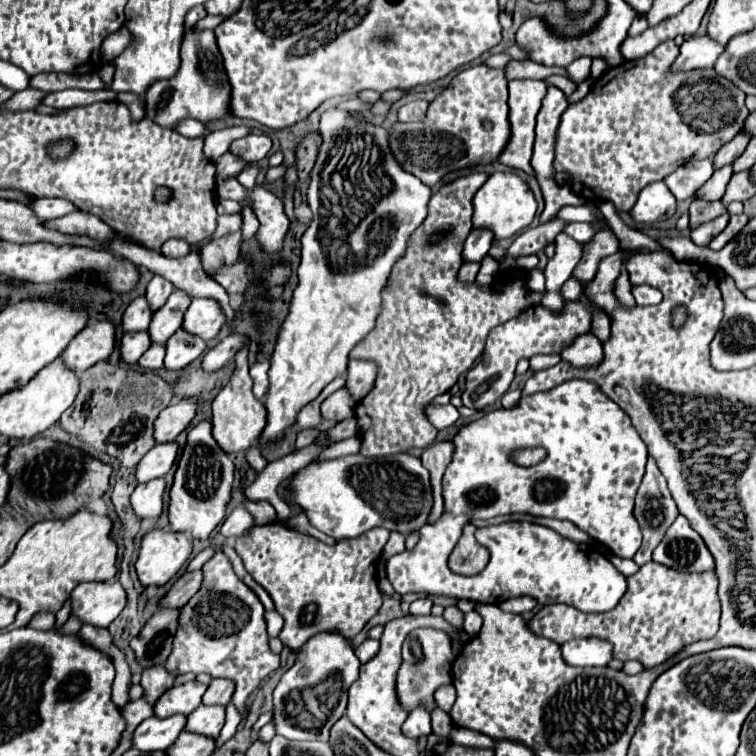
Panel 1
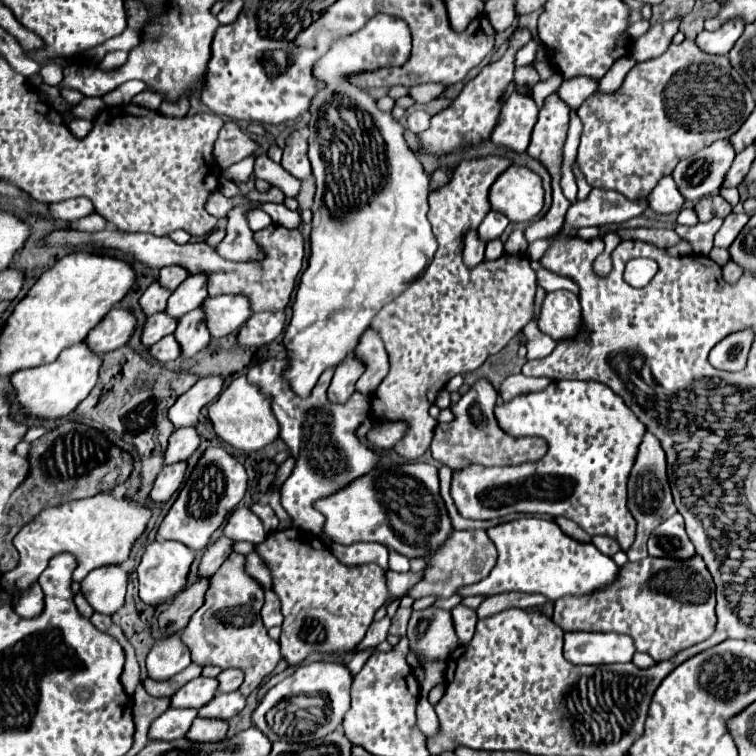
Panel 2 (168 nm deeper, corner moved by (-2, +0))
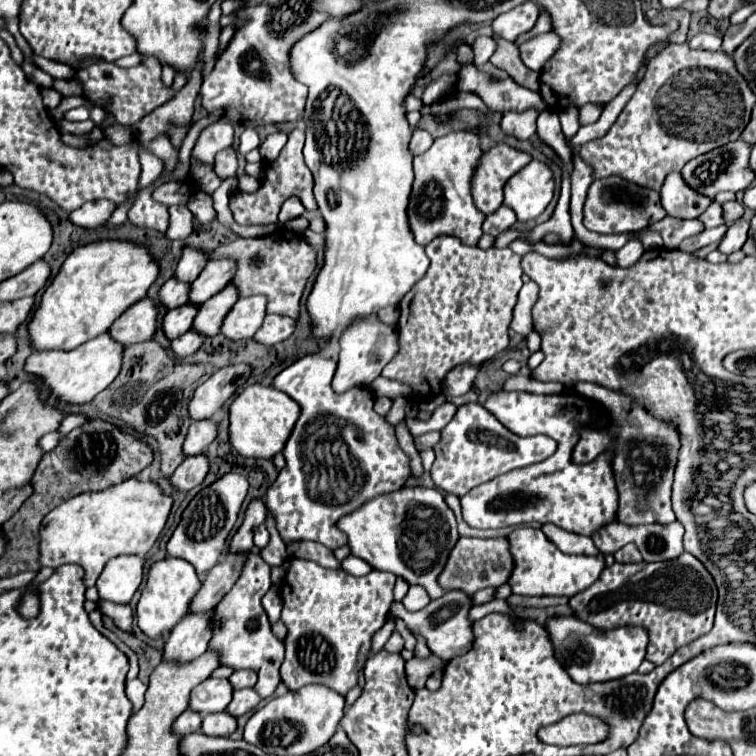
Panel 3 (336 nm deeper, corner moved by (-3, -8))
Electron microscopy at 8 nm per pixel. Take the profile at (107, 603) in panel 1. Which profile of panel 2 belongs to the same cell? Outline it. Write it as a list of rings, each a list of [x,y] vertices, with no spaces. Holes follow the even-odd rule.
[[[104,565],[88,573],[82,581],[82,593],[94,611],[112,615],[120,605],[124,605],[124,595],[128,587],[128,573],[120,565]]]

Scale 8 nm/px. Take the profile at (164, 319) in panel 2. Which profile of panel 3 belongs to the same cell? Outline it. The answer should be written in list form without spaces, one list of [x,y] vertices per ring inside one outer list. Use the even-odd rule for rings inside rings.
[[[189,303],[167,311],[165,317],[163,317],[163,323],[161,323],[161,329],[163,329],[165,337],[173,341],[173,339],[181,337],[181,333],[187,333],[191,329],[195,313],[197,313],[197,307],[193,307]]]

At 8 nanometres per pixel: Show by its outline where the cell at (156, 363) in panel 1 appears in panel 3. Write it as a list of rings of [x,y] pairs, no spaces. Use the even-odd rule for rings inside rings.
[[[189,329],[185,335],[181,335],[181,337],[177,337],[177,339],[171,341],[171,351],[173,351],[177,357],[185,359],[185,357],[193,355],[193,353],[201,347],[201,343],[203,343],[203,337],[201,337],[197,331]]]

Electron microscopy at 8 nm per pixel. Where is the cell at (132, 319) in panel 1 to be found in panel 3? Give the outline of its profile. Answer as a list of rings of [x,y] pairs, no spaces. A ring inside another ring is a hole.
[[[169,279],[159,289],[159,301],[167,309],[175,309],[175,307],[185,305],[187,303],[187,295],[189,295],[189,285],[187,283],[179,283],[175,279]]]

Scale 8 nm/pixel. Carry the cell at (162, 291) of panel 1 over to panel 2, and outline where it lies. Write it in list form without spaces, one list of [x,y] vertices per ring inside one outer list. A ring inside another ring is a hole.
[[[168,265],[168,267],[162,267],[162,269],[160,269],[158,283],[164,285],[164,287],[168,287],[170,291],[174,291],[188,275],[190,275],[190,273],[188,273],[184,267],[180,267],[180,265]]]

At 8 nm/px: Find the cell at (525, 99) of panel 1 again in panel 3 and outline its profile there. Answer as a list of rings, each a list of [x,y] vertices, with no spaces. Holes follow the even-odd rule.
[[[527,109],[523,113],[503,113],[501,129],[503,129],[503,133],[517,137],[519,141],[529,141],[535,135],[537,115],[539,113],[533,109]]]

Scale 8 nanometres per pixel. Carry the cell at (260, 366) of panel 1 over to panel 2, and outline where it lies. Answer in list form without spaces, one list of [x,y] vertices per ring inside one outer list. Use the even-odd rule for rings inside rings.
[[[286,352],[253,364],[246,374],[250,383],[256,383],[262,393],[272,395],[272,409],[276,419],[280,421],[280,439],[288,445],[290,457],[294,457],[296,465],[290,477],[284,481],[280,491],[280,501],[286,513],[292,517],[294,527],[318,535],[324,527],[324,515],[314,507],[318,499],[330,497],[350,485],[354,479],[370,473],[380,463],[380,455],[370,447],[362,445],[356,437],[358,427],[362,425],[370,411],[370,399],[355,391],[348,403],[332,403],[328,401],[326,389],[332,379],[332,369],[326,369],[312,389],[310,397],[298,397],[290,385],[282,378],[282,373],[288,369]]]

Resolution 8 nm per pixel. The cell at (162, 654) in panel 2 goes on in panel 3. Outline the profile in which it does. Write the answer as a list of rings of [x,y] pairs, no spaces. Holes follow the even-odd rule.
[[[189,613],[185,615],[171,631],[163,647],[163,661],[175,661],[177,665],[185,665],[207,651],[207,643],[211,639],[209,631],[209,617],[207,613]]]

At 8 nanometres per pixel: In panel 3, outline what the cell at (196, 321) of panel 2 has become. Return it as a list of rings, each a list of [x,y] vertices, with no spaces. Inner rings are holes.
[[[227,285],[223,291],[213,295],[199,307],[197,317],[193,321],[193,329],[197,329],[197,333],[205,333],[205,339],[215,337],[235,301],[237,301],[237,289],[233,285]]]

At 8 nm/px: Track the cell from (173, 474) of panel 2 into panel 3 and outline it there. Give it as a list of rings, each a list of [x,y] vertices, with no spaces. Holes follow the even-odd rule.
[[[205,455],[187,457],[175,469],[175,473],[169,477],[169,481],[171,481],[171,485],[177,491],[189,491],[189,489],[193,489],[195,485],[199,485],[205,479],[207,471],[209,471],[209,463],[207,463],[207,457]]]

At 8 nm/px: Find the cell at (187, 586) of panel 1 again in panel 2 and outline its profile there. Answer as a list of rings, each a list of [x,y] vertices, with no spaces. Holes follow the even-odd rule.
[[[220,537],[216,543],[206,547],[204,557],[200,561],[200,577],[212,577],[218,571],[218,567],[228,559],[228,555],[232,553],[232,545],[234,545],[234,541],[230,537]]]

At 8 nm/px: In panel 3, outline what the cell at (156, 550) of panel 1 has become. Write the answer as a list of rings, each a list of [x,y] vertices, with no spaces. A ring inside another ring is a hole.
[[[165,557],[161,561],[155,561],[149,567],[147,581],[143,585],[141,599],[137,603],[137,625],[139,625],[139,629],[151,639],[161,637],[163,631],[171,631],[177,625],[177,621],[181,621],[187,615],[189,601],[199,591],[199,587],[201,587],[201,581],[197,579],[193,565],[189,565],[185,559]]]

